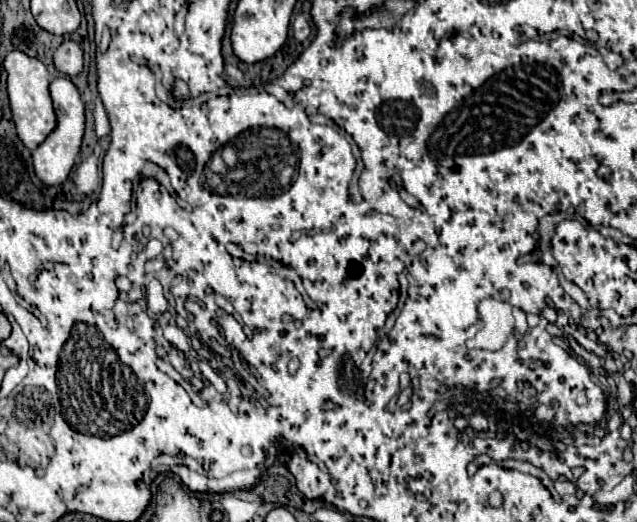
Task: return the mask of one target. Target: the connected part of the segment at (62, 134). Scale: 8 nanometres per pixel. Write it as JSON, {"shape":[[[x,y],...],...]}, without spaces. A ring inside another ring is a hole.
{"shape":[[[57,77],[51,81],[51,97],[59,123],[55,131],[33,151],[33,165],[37,177],[45,185],[63,185],[81,153],[83,135],[85,135],[85,103],[81,99],[79,89],[73,85],[69,77]]]}

